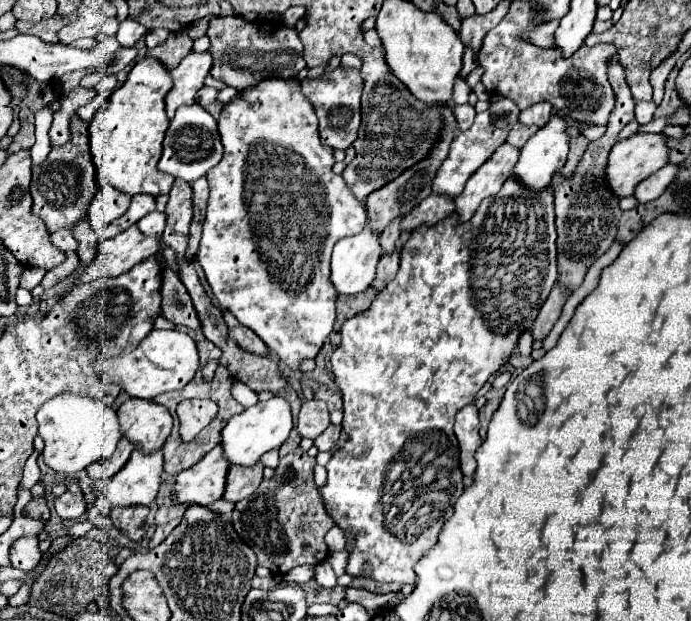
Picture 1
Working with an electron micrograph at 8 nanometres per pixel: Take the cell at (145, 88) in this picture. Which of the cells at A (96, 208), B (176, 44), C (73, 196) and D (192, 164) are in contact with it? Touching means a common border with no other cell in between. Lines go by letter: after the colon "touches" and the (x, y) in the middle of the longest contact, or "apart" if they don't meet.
A: touches (115, 190)
B: touches (157, 61)
C: touches (92, 160)
D: touches (161, 154)

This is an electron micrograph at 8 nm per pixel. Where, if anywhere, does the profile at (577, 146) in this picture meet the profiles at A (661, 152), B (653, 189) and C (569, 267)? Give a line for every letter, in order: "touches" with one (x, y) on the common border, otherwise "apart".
A: apart
B: apart
C: touches (576, 167)

